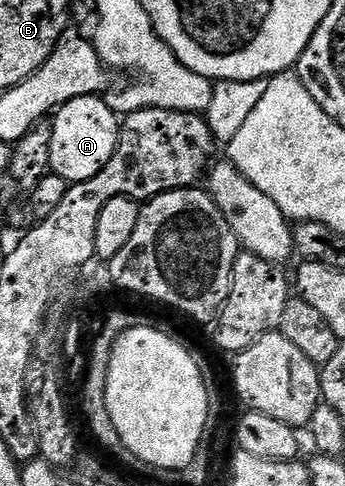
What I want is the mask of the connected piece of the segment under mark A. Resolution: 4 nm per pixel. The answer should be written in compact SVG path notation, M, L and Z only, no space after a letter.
M85 95L84 97L76 97L65 103L63 107L57 108L53 112L50 128L52 129L51 172L64 177L67 184L79 183L80 181L88 181L88 177L96 177L96 173L100 173L100 169L104 169L104 165L108 165L112 161L112 153L116 153L116 145L118 144L120 115L119 112L111 109L105 98L97 95Z

